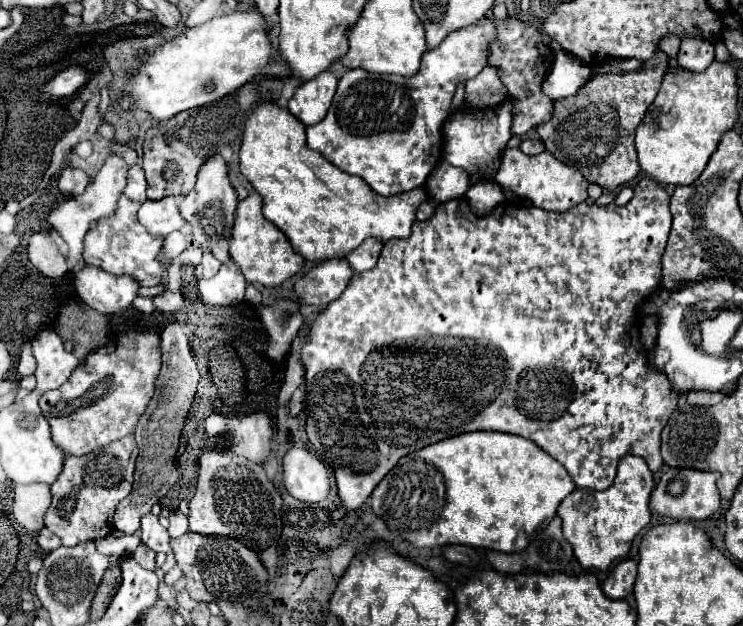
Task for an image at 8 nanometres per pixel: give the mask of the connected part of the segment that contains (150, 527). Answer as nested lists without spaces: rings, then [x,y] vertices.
[[[148,512],[148,514],[142,516],[140,538],[154,552],[166,552],[166,554],[172,552],[172,548],[170,548],[170,536],[168,536],[166,528],[160,526],[158,516],[154,516],[152,512]]]

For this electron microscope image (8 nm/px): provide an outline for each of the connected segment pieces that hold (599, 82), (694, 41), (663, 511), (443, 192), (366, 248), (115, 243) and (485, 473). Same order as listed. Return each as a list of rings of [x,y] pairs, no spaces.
[[[658,50],[634,74],[594,76],[582,86],[582,90],[578,90],[578,94],[556,100],[552,118],[536,126],[546,150],[564,164],[578,168],[588,182],[600,184],[610,192],[628,184],[640,170],[634,148],[636,126],[654,102],[668,68],[668,56]]]
[[[690,38],[680,44],[678,62],[684,70],[704,72],[714,62],[714,46],[702,38]]]
[[[668,468],[662,478],[658,480],[656,488],[650,496],[650,510],[658,512],[660,516],[668,516],[672,520],[706,520],[720,508],[720,494],[716,488],[718,474],[714,472],[702,472],[702,470],[690,470],[690,468]]]
[[[440,162],[426,180],[426,188],[432,198],[448,202],[452,198],[464,196],[464,192],[470,188],[470,176],[448,162]]]
[[[368,238],[366,242],[362,242],[362,246],[358,246],[358,250],[354,250],[354,254],[350,254],[350,258],[346,258],[352,272],[362,274],[362,272],[374,268],[376,260],[380,256],[380,248],[382,248],[382,244],[374,238]]]
[[[120,198],[118,210],[110,218],[102,218],[96,228],[92,228],[84,238],[84,260],[86,264],[100,266],[110,274],[130,274],[142,286],[156,286],[162,280],[168,280],[168,262],[158,260],[158,252],[162,248],[162,238],[156,238],[146,232],[146,228],[138,222],[136,212],[140,204]]]
[[[480,430],[440,440],[422,450],[416,450],[414,454],[408,454],[374,488],[370,500],[374,514],[386,522],[390,532],[416,548],[466,544],[498,552],[516,553],[522,552],[517,550],[523,550],[528,546],[530,536],[536,528],[540,528],[542,524],[543,527],[549,524],[556,516],[558,504],[572,490],[574,482],[566,468],[558,464],[542,448],[538,448],[534,442],[506,432]]]

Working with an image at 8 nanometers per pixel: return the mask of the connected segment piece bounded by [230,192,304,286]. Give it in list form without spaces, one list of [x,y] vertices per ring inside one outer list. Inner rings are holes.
[[[258,192],[250,194],[238,204],[236,222],[232,228],[230,256],[240,266],[242,274],[250,284],[258,282],[262,286],[280,286],[284,280],[298,274],[304,266],[304,258],[292,250],[288,238],[270,220],[264,218],[262,196]]]

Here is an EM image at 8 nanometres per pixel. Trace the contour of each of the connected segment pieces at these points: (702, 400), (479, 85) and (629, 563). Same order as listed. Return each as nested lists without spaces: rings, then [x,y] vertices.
[[[688,392],[688,404],[714,406],[724,398],[722,392]]]
[[[486,66],[476,78],[466,82],[466,106],[492,108],[506,96],[506,86],[502,86],[498,68],[494,66]]]
[[[632,558],[622,560],[612,572],[610,576],[604,580],[602,590],[608,598],[626,598],[632,594],[634,590],[634,582],[636,582],[636,562]]]

